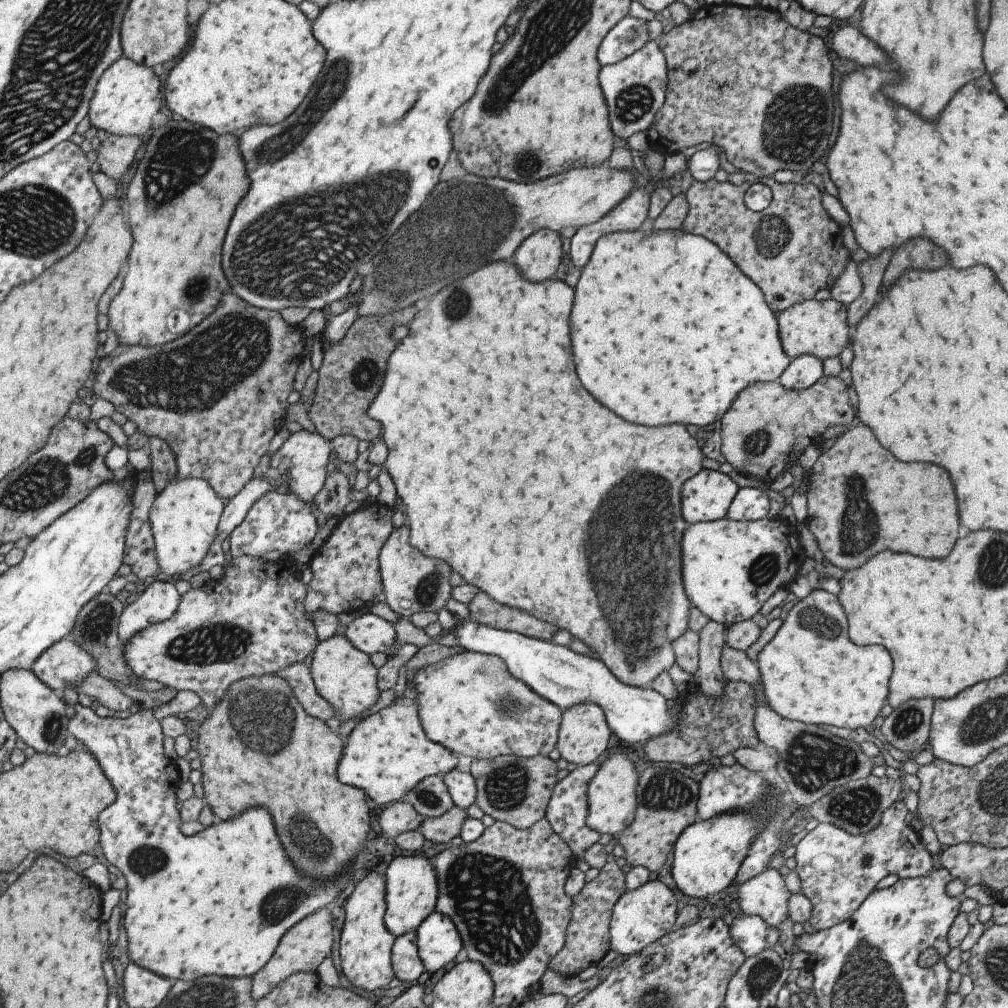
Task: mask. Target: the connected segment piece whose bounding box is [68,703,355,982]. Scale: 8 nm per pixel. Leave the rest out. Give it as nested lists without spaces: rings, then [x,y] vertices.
[[[79,703],[74,704],[73,708],[75,714],[70,718],[68,724],[70,734],[77,739],[79,745],[85,746],[100,760],[103,770],[112,780],[118,792],[118,799],[109,808],[106,808],[99,817],[99,832],[101,832],[99,844],[106,860],[122,873],[127,882],[128,896],[126,898],[127,909],[124,926],[128,937],[128,955],[131,962],[143,965],[143,968],[148,968],[155,974],[171,978],[173,982],[176,980],[195,980],[195,978],[199,978],[203,974],[217,974],[217,976],[223,977],[252,977],[271,958],[279,939],[291,926],[321,907],[329,907],[330,902],[333,902],[339,896],[339,892],[345,888],[345,884],[347,884],[355,865],[354,862],[351,861],[330,880],[321,879],[318,883],[311,876],[303,876],[303,873],[299,874],[300,870],[294,865],[294,862],[291,862],[285,856],[285,852],[281,848],[281,842],[279,842],[279,838],[277,838],[277,834],[273,830],[271,816],[269,816],[269,812],[265,808],[247,808],[245,812],[241,812],[239,816],[235,816],[231,820],[225,820],[225,822],[218,820],[217,823],[204,827],[203,830],[196,832],[194,835],[182,835],[178,829],[178,824],[182,821],[179,820],[180,816],[177,816],[177,810],[175,810],[175,790],[177,790],[177,784],[180,784],[179,774],[177,774],[177,768],[171,764],[171,759],[165,756],[163,728],[161,728],[161,721],[155,718],[153,711],[151,709],[141,709],[127,719],[121,719],[100,718],[93,708],[81,706]]]

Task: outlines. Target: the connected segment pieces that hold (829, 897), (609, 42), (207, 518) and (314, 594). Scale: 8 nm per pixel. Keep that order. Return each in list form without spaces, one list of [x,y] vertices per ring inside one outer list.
[[[897,800],[883,810],[879,822],[870,831],[858,835],[849,834],[827,823],[818,823],[795,844],[793,870],[799,879],[802,895],[811,903],[807,921],[814,931],[830,929],[836,924],[849,920],[851,913],[857,910],[859,904],[865,900],[865,897],[883,876],[896,874],[899,879],[910,879],[923,877],[932,871],[933,860],[921,845],[919,835],[909,824],[905,824],[907,811],[905,805]]]
[[[625,15],[601,40],[599,50],[597,50],[597,60],[601,66],[612,65],[633,55],[649,40],[646,21]]]
[[[195,477],[172,479],[156,496],[150,512],[150,521],[160,568],[164,574],[183,574],[183,570],[193,572],[197,568],[217,535],[221,508],[223,504],[211,484]]]
[[[372,502],[364,508],[358,508],[344,515],[342,520],[336,524],[323,544],[315,550],[311,556],[307,568],[311,569],[312,580],[306,586],[306,595],[303,601],[304,615],[312,622],[315,613],[327,611],[337,615],[340,612],[351,613],[365,606],[371,605],[371,600],[382,591],[380,583],[380,570],[378,565],[378,554],[390,532],[394,529],[391,525],[392,511],[379,502]]]

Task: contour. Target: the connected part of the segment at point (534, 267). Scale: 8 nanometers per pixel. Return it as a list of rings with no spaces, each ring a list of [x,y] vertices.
[[[551,229],[532,232],[515,249],[511,262],[524,279],[542,281],[551,279],[562,255],[562,240]]]

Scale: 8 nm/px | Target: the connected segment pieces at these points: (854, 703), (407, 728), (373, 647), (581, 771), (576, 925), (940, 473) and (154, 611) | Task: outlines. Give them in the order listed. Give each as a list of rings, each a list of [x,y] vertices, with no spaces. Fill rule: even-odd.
[[[815,590],[792,606],[775,635],[756,657],[764,700],[771,710],[800,724],[831,724],[849,730],[865,728],[875,716],[884,713],[892,671],[889,652],[883,646],[854,645],[848,639],[847,631],[846,616],[834,594]]]
[[[415,700],[405,703],[391,702],[376,713],[361,719],[352,728],[336,766],[336,775],[339,782],[359,788],[377,806],[383,806],[383,804],[389,804],[389,802],[401,801],[403,795],[427,775],[440,775],[443,777],[453,767],[461,766],[460,757],[453,754],[443,745],[430,741],[425,736],[418,719],[416,704]]]
[[[369,612],[353,619],[347,625],[343,636],[368,657],[377,652],[386,653],[395,642],[393,625],[379,615]]]
[[[593,762],[569,771],[567,776],[558,780],[553,786],[546,806],[544,819],[549,823],[551,830],[568,846],[574,861],[583,859],[583,852],[599,840],[600,834],[586,825],[588,813],[586,790],[597,769],[598,765]]]
[[[613,855],[606,856],[606,862],[598,870],[597,876],[585,883],[579,894],[573,896],[570,908],[570,919],[566,928],[566,938],[563,948],[553,955],[548,968],[565,976],[577,975],[584,968],[596,965],[610,948],[608,926],[612,906],[626,890],[624,885],[624,873],[620,869],[620,861]]]
[[[864,424],[846,427],[835,442],[819,454],[808,474],[804,524],[813,534],[821,556],[841,570],[857,568],[885,548],[921,556],[921,490],[935,494],[935,502],[943,514],[941,530],[933,540],[933,554],[923,556],[947,556],[957,538],[957,504],[947,472],[935,464],[903,464],[895,460],[877,444]]]
[[[157,580],[151,583],[134,601],[126,604],[118,630],[120,645],[125,647],[127,640],[137,633],[170,619],[179,599],[180,594],[172,582]]]

